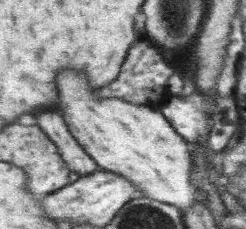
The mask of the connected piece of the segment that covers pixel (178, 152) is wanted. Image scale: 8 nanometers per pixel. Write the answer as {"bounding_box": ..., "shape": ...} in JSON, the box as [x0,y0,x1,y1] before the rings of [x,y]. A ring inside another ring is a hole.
{"bounding_box":[59,71,210,213],"shape":[[[63,71],[61,77],[59,77],[59,89],[61,89],[61,101],[63,101],[63,104],[65,105],[65,111],[63,111],[61,115],[66,119],[67,125],[69,126],[71,133],[75,136],[75,139],[77,139],[77,141],[85,148],[85,151],[89,152],[89,155],[95,159],[101,169],[123,175],[125,179],[133,181],[133,183],[141,189],[144,197],[155,199],[163,203],[169,203],[169,205],[175,205],[182,213],[188,212],[189,209],[194,205],[197,205],[197,203],[201,204],[201,201],[209,196],[210,190],[208,190],[208,194],[205,194],[205,190],[201,190],[201,188],[195,184],[195,181],[193,181],[193,169],[196,165],[195,162],[193,162],[193,154],[189,142],[175,129],[175,127],[173,127],[172,122],[165,117],[158,107],[134,105],[132,102],[127,102],[123,99],[101,98],[100,95],[99,99],[97,99],[97,95],[93,97],[95,91],[89,89],[87,79],[85,79],[81,73],[77,73],[77,71]]]}

